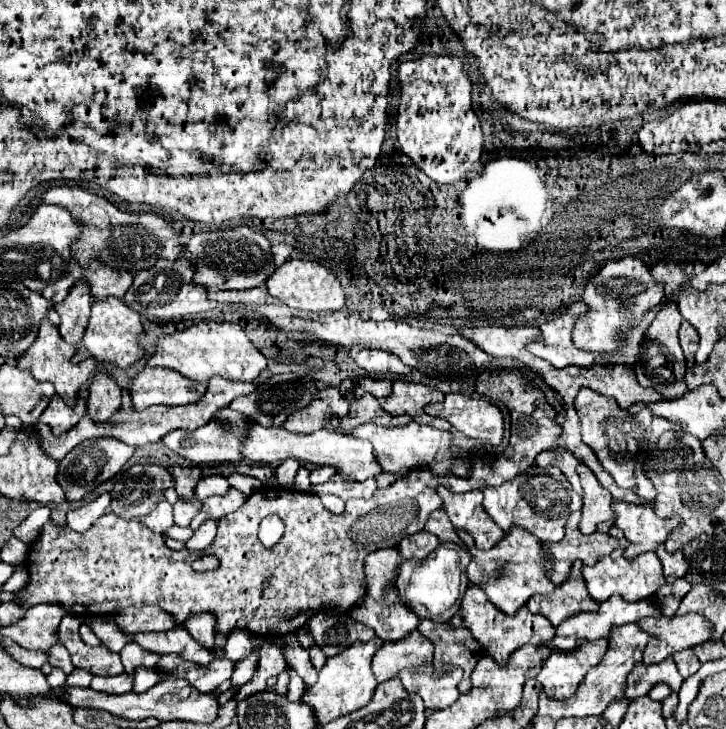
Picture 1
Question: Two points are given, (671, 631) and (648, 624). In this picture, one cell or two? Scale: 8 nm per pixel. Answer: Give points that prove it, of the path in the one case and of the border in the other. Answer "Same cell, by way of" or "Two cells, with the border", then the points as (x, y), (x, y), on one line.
Same cell, by way of (659, 630)

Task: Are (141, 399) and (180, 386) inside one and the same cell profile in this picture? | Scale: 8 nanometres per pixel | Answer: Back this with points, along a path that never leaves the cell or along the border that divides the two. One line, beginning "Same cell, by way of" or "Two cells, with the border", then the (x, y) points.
Same cell, by way of (162, 397)

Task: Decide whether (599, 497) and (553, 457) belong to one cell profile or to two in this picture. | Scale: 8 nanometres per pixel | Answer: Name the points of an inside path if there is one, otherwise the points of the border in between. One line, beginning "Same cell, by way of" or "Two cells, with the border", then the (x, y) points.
Two cells, with the border (581, 463), (581, 465), (577, 468), (577, 472), (582, 484), (583, 498)

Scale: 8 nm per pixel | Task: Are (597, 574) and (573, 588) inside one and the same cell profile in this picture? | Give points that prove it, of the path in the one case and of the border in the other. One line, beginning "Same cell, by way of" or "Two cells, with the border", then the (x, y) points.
Two cells, with the border (585, 566), (582, 569), (582, 575), (584, 576), (588, 593), (590, 594), (590, 597), (592, 597), (593, 600), (598, 601), (598, 603), (600, 604)

